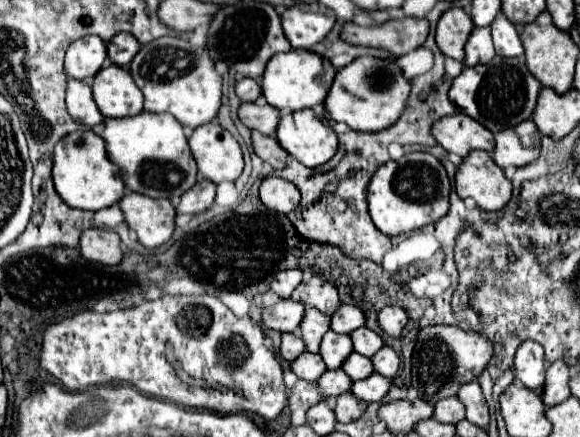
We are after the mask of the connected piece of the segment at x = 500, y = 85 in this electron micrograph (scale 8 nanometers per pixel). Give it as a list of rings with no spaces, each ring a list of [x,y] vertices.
[[[495,57],[489,65],[465,67],[459,77],[453,79],[449,99],[469,117],[479,121],[481,125],[489,127],[493,133],[501,129],[519,125],[521,121],[529,119],[537,105],[541,83],[529,73],[523,57]]]

